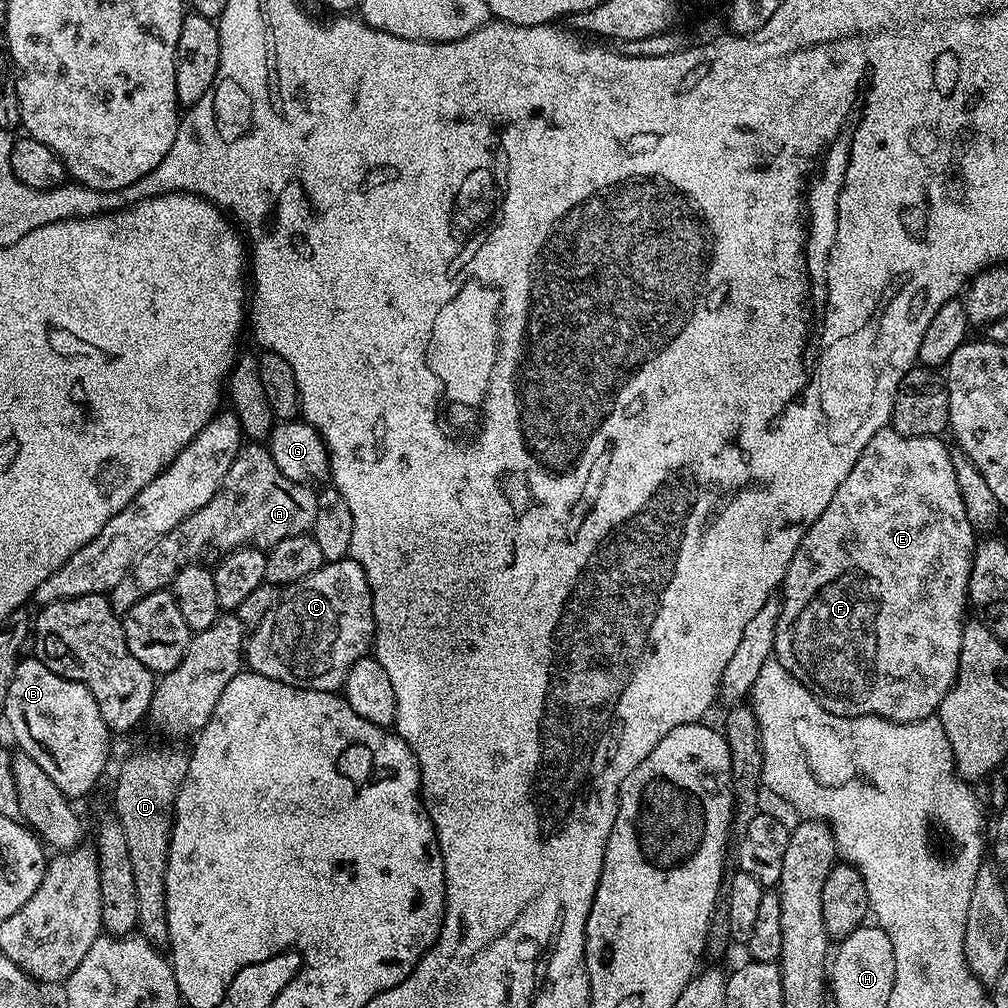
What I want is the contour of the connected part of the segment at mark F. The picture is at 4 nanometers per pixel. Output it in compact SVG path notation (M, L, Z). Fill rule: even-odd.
M891 426L878 430L878 434L874 434L874 438L870 438L870 442L866 442L866 450L862 450L862 454L858 458L854 470L850 470L850 474L846 474L846 482L842 482L842 486L838 486L838 491L834 493L834 498L830 498L830 506L826 506L826 510L822 510L822 518L818 518L818 522L814 522L814 526L810 526L810 530L802 538L802 542L794 554L794 558L786 570L782 591L778 596L780 613L776 619L776 647L774 649L774 656L775 659L782 662L782 666L786 666L786 670L790 670L790 674L794 674L794 678L798 678L798 682L802 682L802 686L806 686L806 690L810 690L810 694L814 694L816 701L830 714L838 714L839 716L881 716L882 718L893 720L899 724L909 724L910 722L927 720L937 715L942 698L946 698L946 694L952 689L953 682L956 681L956 675L958 674L958 654L962 650L962 630L966 623L964 608L966 612L970 604L968 599L968 583L970 582L970 570L972 569L972 552L976 548L978 534L970 526L970 518L966 518L966 506L962 506L962 493L958 490L958 478L954 474L952 452L950 448L947 448L947 446L943 444L944 442L945 441L938 436L923 436L922 438L903 436L894 431ZM904 486L906 486L906 490L918 490L918 488L920 488L920 490L926 490L928 494L938 494L938 508L940 508L940 514L942 514L940 520L944 520L944 534L948 534L948 560L940 560L940 576L930 576L930 574L932 574L930 570L932 570L934 564L924 566L924 570L914 570L914 568L910 568L910 562L902 562L902 560L898 560L898 564L896 564L896 560L872 560L872 540L874 540L874 544L880 542L880 532L878 532L878 526L880 526L880 524L872 518L872 494L894 494L894 492L898 492L898 490L902 492Z

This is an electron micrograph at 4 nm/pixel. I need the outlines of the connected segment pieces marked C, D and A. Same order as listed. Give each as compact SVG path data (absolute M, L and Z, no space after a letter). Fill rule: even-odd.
M351 558L325 562L281 595L276 606L247 637L246 664L249 669L281 684L317 692L343 689L344 679L359 659L367 657L374 644L376 623L372 617L372 591L366 570Z
M160 744L157 748L140 748L137 752L132 752L120 764L120 773L116 776L116 808L114 815L120 819L122 826L122 834L126 834L126 847L130 850L130 863L134 870L134 887L138 894L138 932L139 935L145 936L148 941L157 946L167 945L168 942L168 919L166 918L166 866L168 865L168 847L170 846L170 838L172 837L172 822L176 818L176 799L180 793L181 785L184 783L190 756L187 751L183 752L180 748L167 748L166 745Z
M245 443L230 470L226 470L226 478L214 498L210 498L202 510L190 514L181 524L174 526L168 536L142 554L126 578L112 588L112 609L117 614L126 613L134 602L138 602L138 598L165 591L182 568L197 558L204 558L200 556L220 558L245 545L267 550L282 542L282 538L311 533L314 514L318 514L316 492L309 485L299 484L282 475L263 443Z

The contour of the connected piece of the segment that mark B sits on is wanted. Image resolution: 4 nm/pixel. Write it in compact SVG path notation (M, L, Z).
M21 659L10 678L10 690L6 690L6 706L2 709L2 716L8 719L8 728L16 739L15 747L34 758L34 762L42 766L50 782L54 782L64 796L84 796L99 782L108 764L110 730L98 710L98 702L94 702L94 694L90 694L86 686L54 674L54 670L47 668L41 660Z

